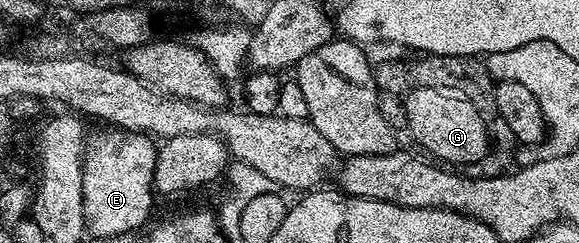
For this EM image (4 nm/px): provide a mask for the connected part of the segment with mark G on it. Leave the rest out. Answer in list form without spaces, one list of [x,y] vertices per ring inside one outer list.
[[[417,88],[406,95],[405,101],[403,114],[407,117],[407,130],[421,149],[432,154],[432,159],[443,164],[456,162],[459,166],[470,167],[482,162],[489,153],[487,124],[465,96],[441,88]]]

